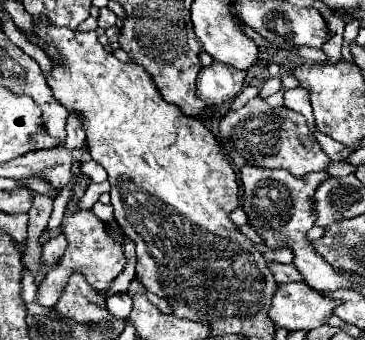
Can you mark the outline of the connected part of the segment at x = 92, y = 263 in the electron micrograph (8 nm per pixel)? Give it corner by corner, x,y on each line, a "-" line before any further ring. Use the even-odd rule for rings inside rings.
75,175
75,185
73,185
73,191
71,191
73,195
71,195
71,199
67,203
67,209
65,209
65,215
63,215
63,223
61,223
61,231
67,237
69,245
67,245
67,251
61,257
61,261
53,267
53,271
39,285
41,297
47,303
51,303
51,305
57,303
57,299
61,297
61,293
63,293
67,281
69,281
69,277
75,271
83,273
85,279
87,279
87,283
93,289
97,289
99,293
105,293
111,287
111,283
115,281
115,277
123,271
125,263
127,263
127,259
123,255
123,247
111,237
111,233
107,231
107,225
91,209
87,209
87,211
79,209
79,201
85,195
85,189
87,189
85,177

